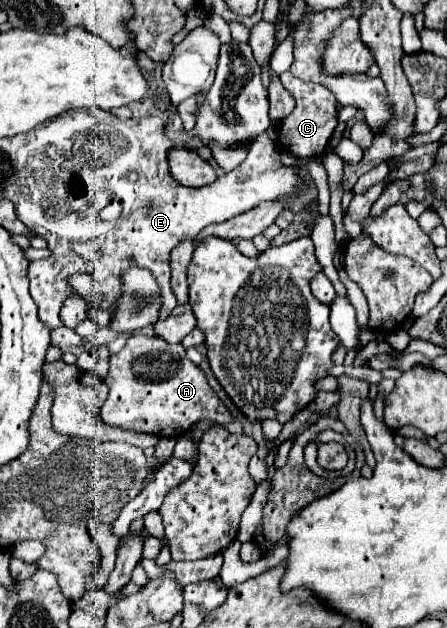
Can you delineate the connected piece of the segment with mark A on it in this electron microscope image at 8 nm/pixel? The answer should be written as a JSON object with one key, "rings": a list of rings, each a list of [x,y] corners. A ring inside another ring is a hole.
{"rings":[[[139,334],[127,338],[123,350],[109,358],[105,384],[109,386],[109,398],[101,408],[101,420],[109,426],[147,432],[161,438],[177,438],[205,418],[219,424],[233,422],[233,416],[215,396],[201,368],[187,360],[181,344],[169,346],[157,338]],[[145,366],[157,370],[145,370]]]}

